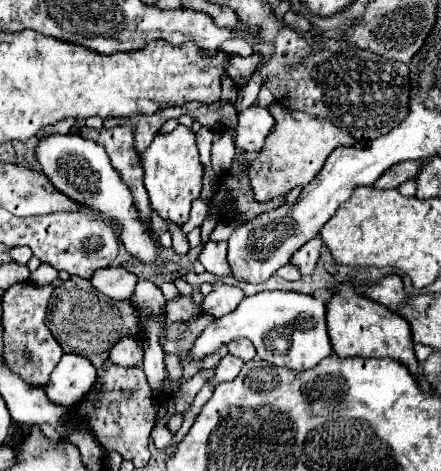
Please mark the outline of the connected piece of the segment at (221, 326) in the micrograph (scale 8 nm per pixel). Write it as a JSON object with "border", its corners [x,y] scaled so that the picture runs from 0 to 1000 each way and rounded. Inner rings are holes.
{"border":[[[639,616],[590,620],[580,628],[553,633],[535,650],[535,658],[472,688],[463,705],[440,722],[440,735],[426,747],[426,764],[454,769],[467,756],[485,752],[503,730],[517,730],[540,713],[558,713],[576,730],[590,764],[621,769],[626,777],[649,777],[671,790],[712,781],[726,764],[753,752],[753,730],[744,722],[735,667],[739,667],[735,641],[717,637],[712,628],[676,624],[676,620],[639,620]]]}

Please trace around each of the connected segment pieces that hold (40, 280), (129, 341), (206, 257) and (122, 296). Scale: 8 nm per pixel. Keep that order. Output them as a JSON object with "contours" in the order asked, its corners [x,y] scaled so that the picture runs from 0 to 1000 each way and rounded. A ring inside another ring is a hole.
{"contours":[[[[91,561],[82,577],[73,577],[68,594],[86,607],[95,603],[118,603],[122,594],[132,594],[132,573],[127,569],[113,569],[113,561]]],[[[281,718],[249,743],[249,769],[272,773],[272,777],[317,777],[322,726],[313,718]]],[[[472,510],[454,539],[449,539],[449,552],[458,556],[458,565],[490,582],[490,586],[517,586],[522,582],[522,565],[512,556],[512,527],[517,518],[512,514],[485,514],[485,510]]],[[[249,565],[249,569],[231,569],[231,573],[213,577],[204,599],[222,620],[231,620],[236,628],[245,628],[254,637],[295,637],[313,590],[308,590],[308,582],[299,582],[281,569]]]]}

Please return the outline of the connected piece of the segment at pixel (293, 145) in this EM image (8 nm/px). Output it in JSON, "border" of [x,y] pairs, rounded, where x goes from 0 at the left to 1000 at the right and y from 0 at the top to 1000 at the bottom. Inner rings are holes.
{"border":[[[621,221],[612,238],[621,255],[630,255],[630,272],[603,293],[603,314],[585,323],[585,335],[571,340],[571,352],[562,357],[562,382],[585,429],[649,416],[671,395],[689,399],[730,361],[730,348],[744,340],[757,314],[766,314],[776,301],[803,301],[789,280],[776,280],[771,272],[748,263],[748,255],[658,234],[639,221]]]}

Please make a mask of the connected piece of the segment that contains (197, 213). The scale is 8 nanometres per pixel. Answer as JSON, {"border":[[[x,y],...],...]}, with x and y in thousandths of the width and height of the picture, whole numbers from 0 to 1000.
{"border":[[[444,425],[444,433],[435,437],[435,450],[431,450],[431,463],[426,463],[426,471],[413,480],[413,493],[417,497],[426,497],[431,488],[440,488],[444,480],[454,480],[458,471],[463,471],[463,463],[467,463],[467,450],[472,450],[472,433],[463,429],[463,425]]]}

